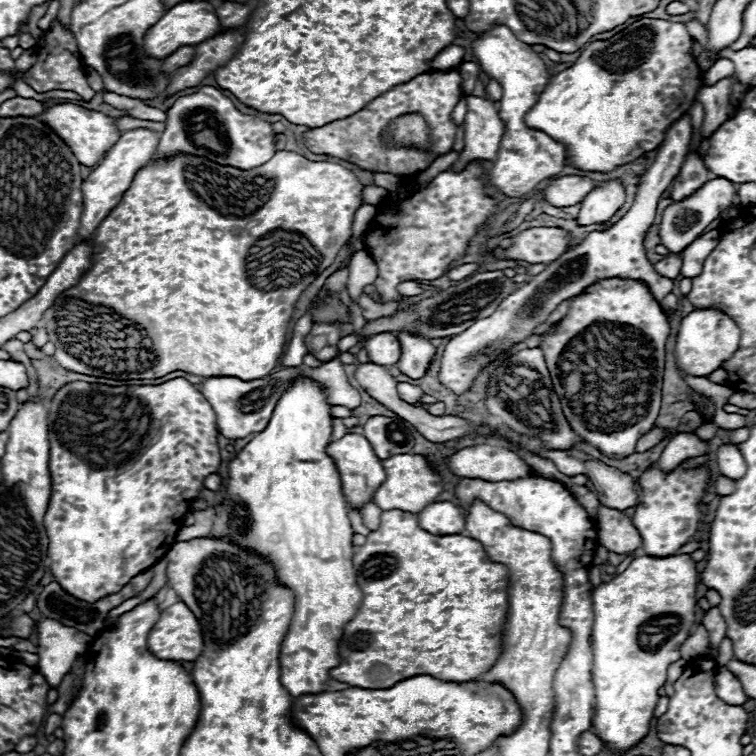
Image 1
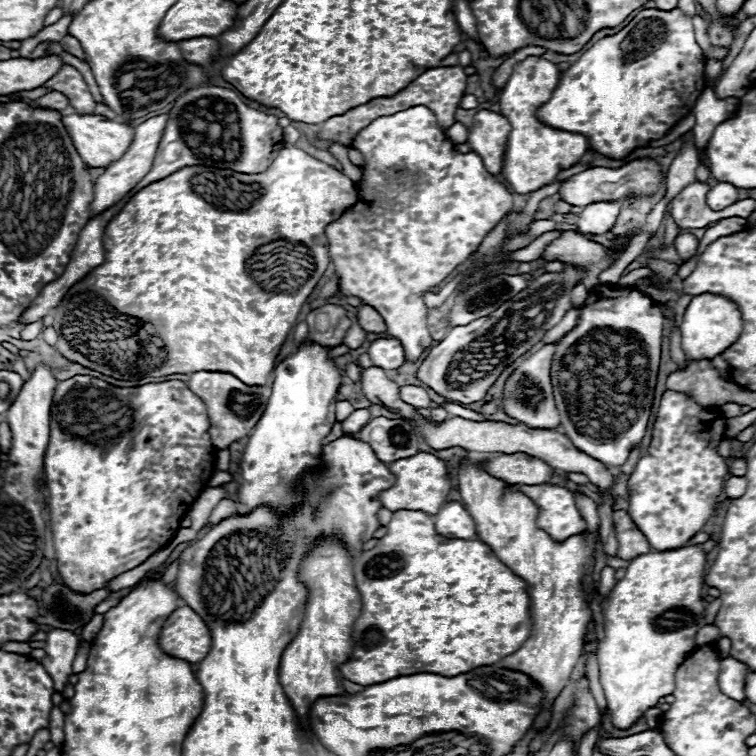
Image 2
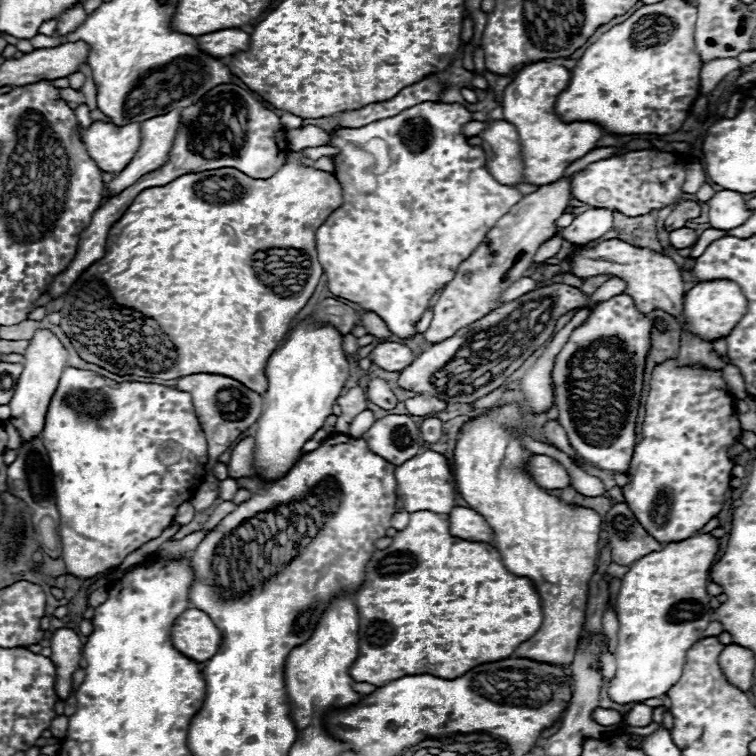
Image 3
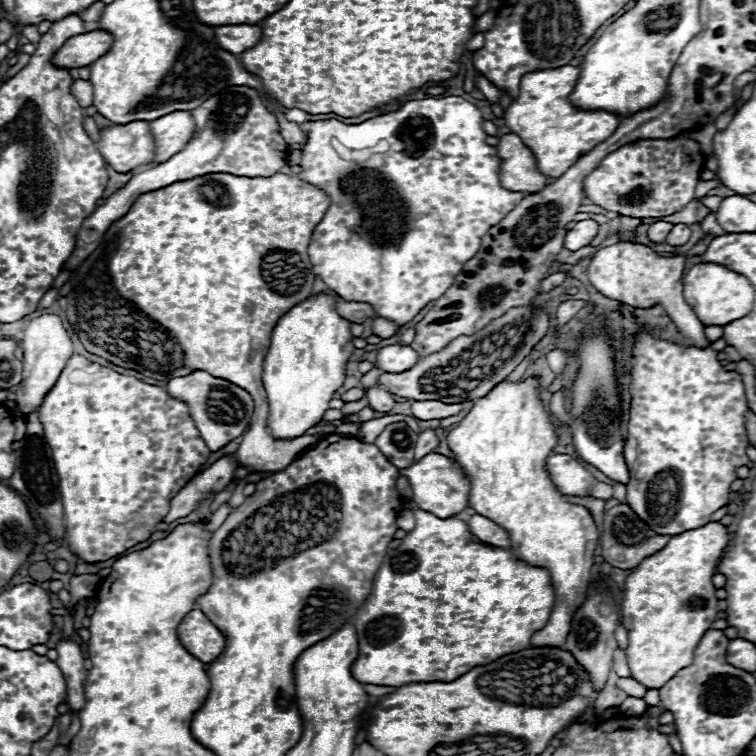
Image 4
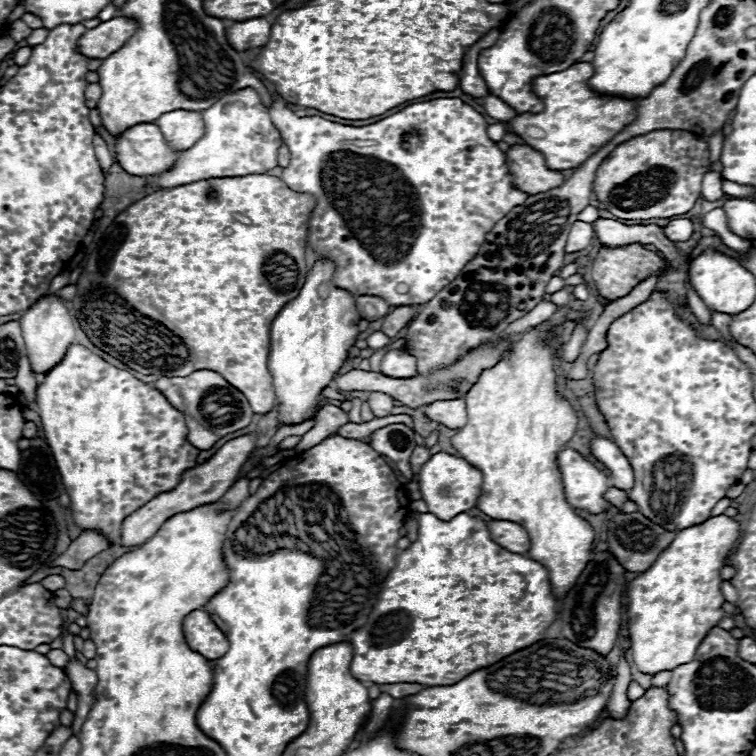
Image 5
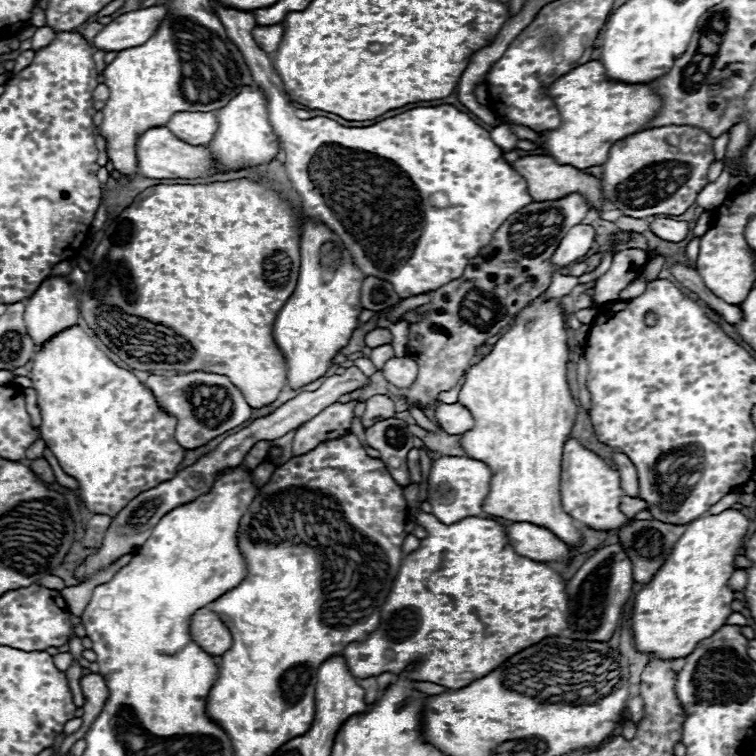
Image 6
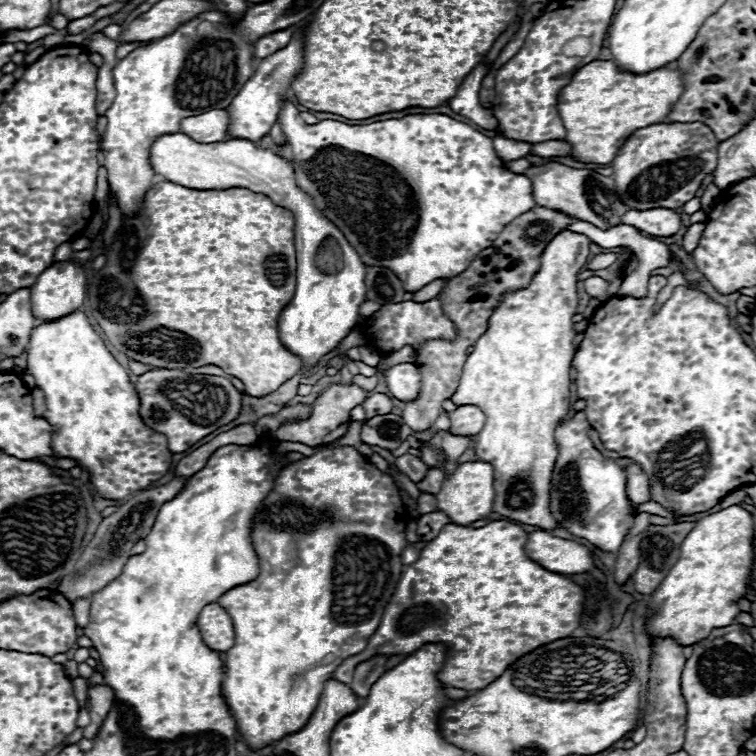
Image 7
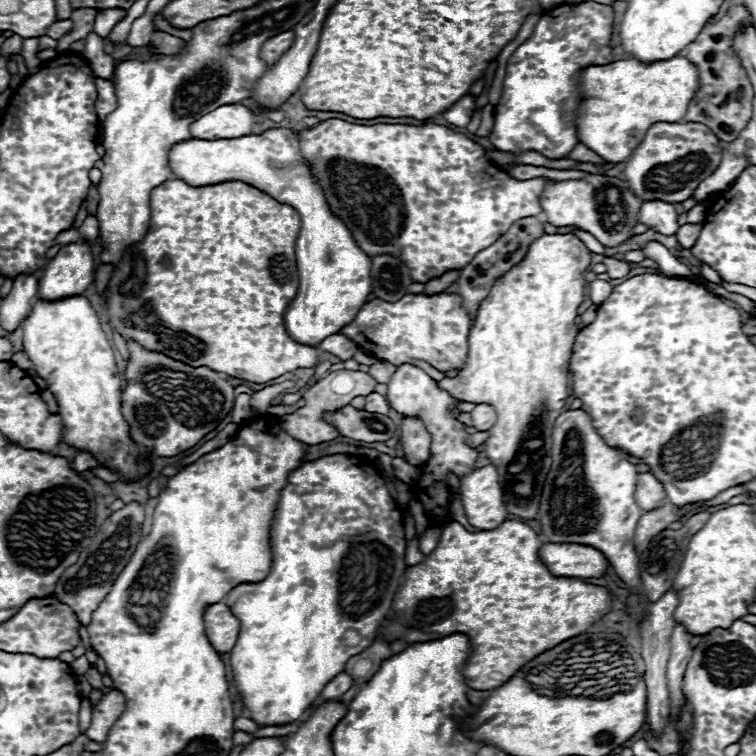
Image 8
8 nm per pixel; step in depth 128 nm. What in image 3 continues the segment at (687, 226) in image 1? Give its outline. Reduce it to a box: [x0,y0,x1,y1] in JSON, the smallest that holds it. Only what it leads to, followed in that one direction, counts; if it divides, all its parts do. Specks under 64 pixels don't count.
[708,190,752,230]

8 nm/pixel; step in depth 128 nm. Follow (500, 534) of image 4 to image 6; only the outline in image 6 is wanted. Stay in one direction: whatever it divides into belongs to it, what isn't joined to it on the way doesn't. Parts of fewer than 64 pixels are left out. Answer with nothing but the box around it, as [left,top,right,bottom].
[508,522,572,562]

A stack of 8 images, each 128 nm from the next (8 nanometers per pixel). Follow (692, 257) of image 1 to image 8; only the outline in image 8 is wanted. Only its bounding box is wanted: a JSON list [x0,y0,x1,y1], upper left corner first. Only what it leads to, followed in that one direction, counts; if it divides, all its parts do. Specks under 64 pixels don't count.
[638,200,678,236]

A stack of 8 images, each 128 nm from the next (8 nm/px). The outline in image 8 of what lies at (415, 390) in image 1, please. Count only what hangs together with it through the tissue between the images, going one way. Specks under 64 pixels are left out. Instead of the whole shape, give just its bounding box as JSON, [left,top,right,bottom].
[470,404,496,430]

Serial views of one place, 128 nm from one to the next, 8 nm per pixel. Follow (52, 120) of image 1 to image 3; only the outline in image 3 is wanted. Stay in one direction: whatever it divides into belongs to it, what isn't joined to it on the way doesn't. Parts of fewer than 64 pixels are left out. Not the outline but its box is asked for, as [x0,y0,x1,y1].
[82,122,140,172]

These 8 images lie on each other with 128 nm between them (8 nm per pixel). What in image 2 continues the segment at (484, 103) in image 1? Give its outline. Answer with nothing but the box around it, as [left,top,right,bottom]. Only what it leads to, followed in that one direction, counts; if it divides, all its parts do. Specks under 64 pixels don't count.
[468,110,512,176]

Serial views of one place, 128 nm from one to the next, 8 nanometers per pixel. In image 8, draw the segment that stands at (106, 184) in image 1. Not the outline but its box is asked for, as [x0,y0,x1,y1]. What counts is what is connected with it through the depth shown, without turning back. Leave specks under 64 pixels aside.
[190,104,256,140]

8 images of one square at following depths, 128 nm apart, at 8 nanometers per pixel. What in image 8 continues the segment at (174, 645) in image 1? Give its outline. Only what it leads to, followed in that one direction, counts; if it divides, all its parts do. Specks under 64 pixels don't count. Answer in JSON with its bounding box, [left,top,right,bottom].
[204,602,240,652]

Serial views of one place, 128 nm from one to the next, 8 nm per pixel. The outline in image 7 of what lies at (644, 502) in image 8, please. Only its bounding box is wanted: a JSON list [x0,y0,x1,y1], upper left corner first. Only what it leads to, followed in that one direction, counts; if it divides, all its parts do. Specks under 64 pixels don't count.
[626,464,652,504]

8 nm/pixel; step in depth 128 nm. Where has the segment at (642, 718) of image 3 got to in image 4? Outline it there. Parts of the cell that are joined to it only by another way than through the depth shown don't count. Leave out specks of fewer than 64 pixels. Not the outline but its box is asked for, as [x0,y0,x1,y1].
[620,696,646,716]

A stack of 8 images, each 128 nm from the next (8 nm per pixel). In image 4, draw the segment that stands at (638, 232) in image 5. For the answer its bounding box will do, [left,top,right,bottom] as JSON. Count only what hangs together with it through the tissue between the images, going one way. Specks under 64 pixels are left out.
[646,220,672,242]

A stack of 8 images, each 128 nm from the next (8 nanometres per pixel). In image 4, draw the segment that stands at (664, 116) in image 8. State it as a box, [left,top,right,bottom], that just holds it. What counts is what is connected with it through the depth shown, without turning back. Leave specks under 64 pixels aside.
[506,66,622,176]

